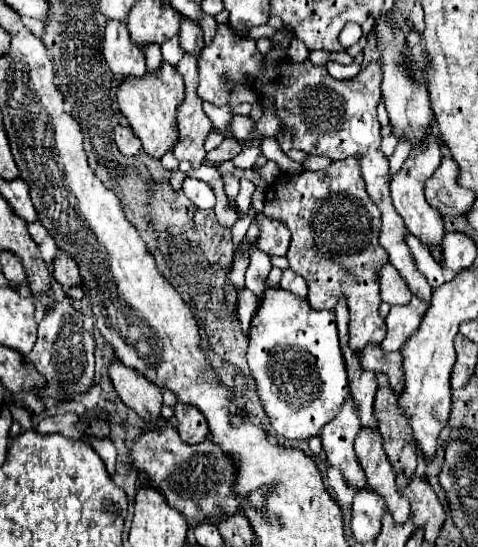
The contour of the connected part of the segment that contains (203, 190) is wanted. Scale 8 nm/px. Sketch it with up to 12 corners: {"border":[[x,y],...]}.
{"border":[[186,178],[184,194],[202,210],[214,208],[216,198],[210,186]]}

